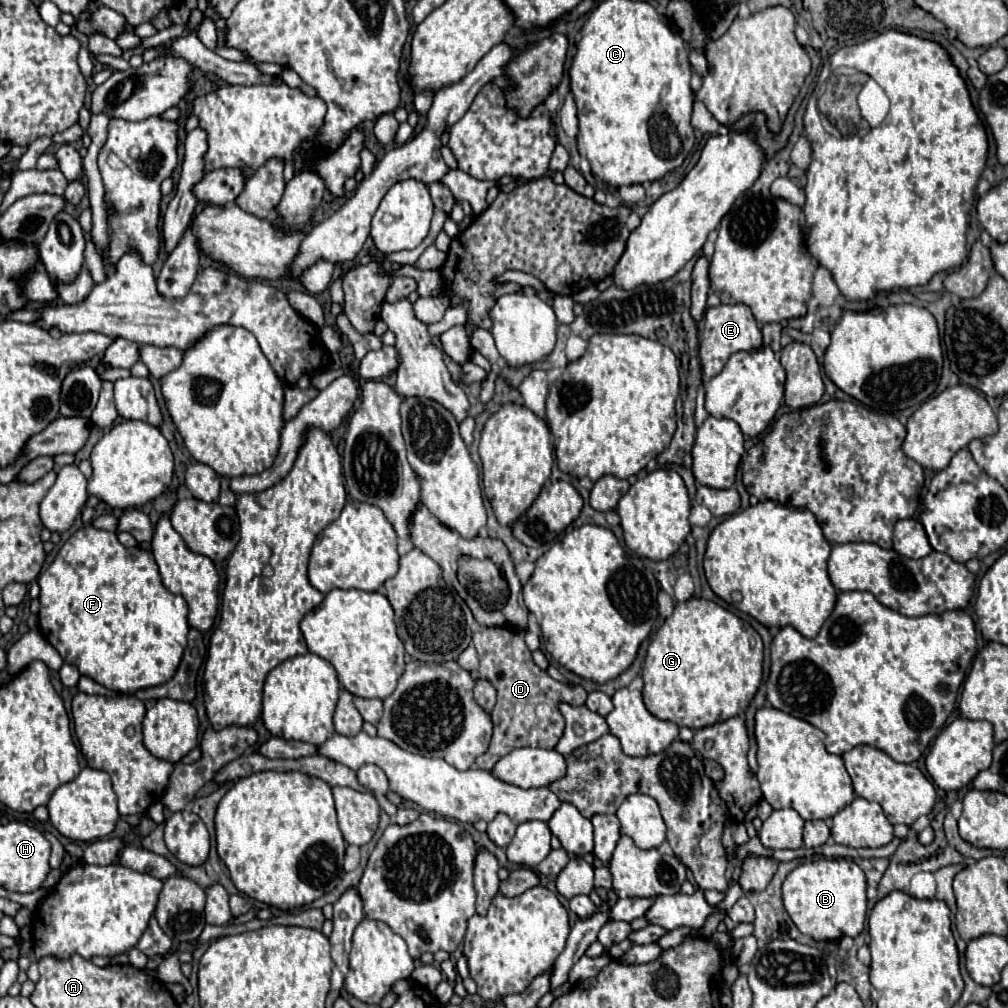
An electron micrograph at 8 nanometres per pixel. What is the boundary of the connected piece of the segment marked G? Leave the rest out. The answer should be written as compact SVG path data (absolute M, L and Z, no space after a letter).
M691 597L675 605L671 617L649 643L643 665L643 701L649 713L689 729L701 729L747 709L763 679L759 633L721 605Z

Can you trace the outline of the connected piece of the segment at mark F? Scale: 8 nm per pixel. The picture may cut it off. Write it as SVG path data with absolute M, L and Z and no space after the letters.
M89 525L65 541L53 563L41 573L39 587L39 631L59 651L65 663L77 665L81 675L123 693L163 685L175 675L187 647L189 609L181 595L173 595L163 587L151 551L123 547L117 541L117 533Z

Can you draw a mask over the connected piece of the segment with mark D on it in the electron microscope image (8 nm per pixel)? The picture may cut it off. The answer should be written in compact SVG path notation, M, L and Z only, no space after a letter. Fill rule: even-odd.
M485 627L483 631L477 631L473 635L473 645L479 653L481 667L479 667L479 677L491 681L497 689L497 705L491 711L493 717L493 739L489 745L489 751L479 755L475 765L479 769L491 771L493 765L511 753L517 747L545 747L545 749L555 749L559 743L563 729L565 729L565 719L557 709L559 701L565 701L573 707L585 705L587 691L581 685L567 687L565 683L559 683L549 677L547 671L539 669L531 657L531 651L525 645L523 633L507 627ZM537 705L549 705L551 715L547 719L539 719L535 709Z

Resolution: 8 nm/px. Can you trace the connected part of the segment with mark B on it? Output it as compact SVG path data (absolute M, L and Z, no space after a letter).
M819 859L813 863L803 863L795 867L783 881L783 905L797 925L797 929L817 941L835 941L843 935L857 937L865 927L867 895L865 895L865 873L855 861L849 859Z

